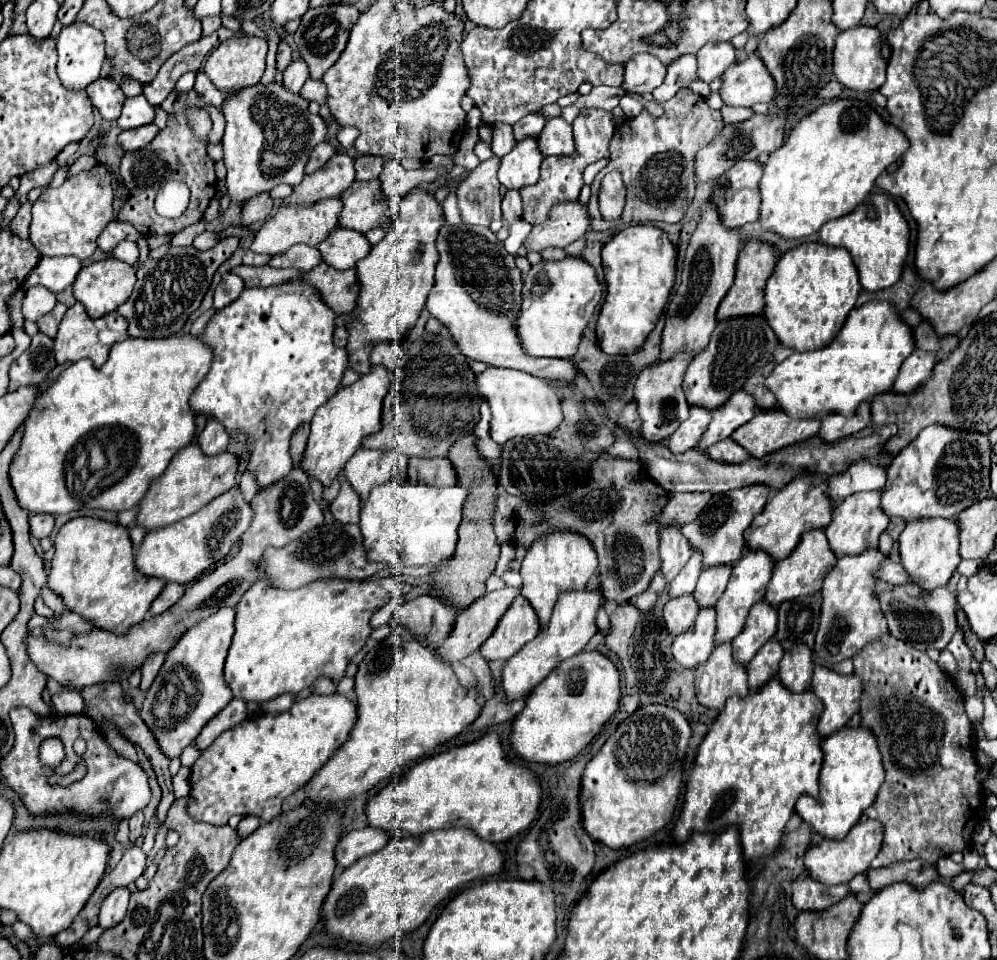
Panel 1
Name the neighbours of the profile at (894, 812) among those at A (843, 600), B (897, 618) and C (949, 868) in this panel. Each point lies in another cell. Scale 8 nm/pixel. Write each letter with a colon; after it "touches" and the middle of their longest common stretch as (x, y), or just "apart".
A: touches (871, 643)
B: touches (907, 643)
C: touches (942, 857)

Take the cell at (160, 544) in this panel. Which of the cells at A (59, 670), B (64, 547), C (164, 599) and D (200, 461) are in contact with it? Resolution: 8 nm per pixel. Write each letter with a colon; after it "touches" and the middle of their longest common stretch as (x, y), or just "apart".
A: touches (207, 570)
B: touches (145, 574)
C: touches (177, 583)
D: touches (194, 512)

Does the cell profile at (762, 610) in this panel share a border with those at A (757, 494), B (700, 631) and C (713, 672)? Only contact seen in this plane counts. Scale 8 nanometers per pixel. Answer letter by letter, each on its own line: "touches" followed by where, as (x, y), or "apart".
A: apart
B: apart
C: touches (734, 656)

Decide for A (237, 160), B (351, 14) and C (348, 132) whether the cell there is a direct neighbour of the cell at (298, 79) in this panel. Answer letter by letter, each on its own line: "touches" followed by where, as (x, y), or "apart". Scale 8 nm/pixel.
A: touches (289, 89)
B: touches (307, 65)
C: apart

